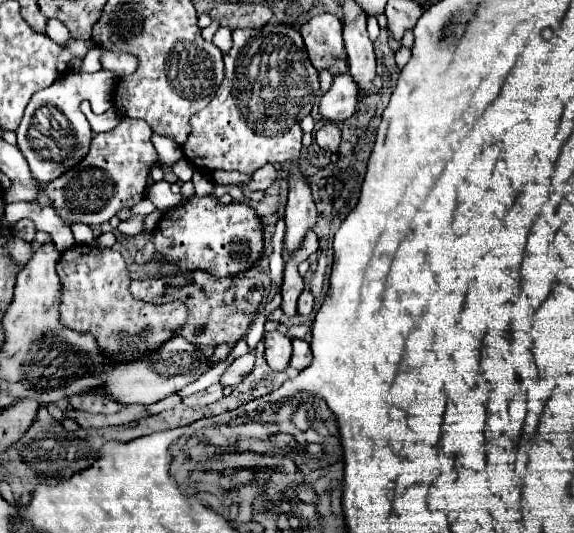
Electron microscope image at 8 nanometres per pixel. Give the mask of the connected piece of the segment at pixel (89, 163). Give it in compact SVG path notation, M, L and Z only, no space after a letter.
M123 117L119 127L113 131L95 135L89 155L77 167L63 173L43 189L55 211L69 223L79 221L89 227L99 227L107 223L119 209L139 203L145 193L149 169L157 161L151 133L153 131L145 121Z

